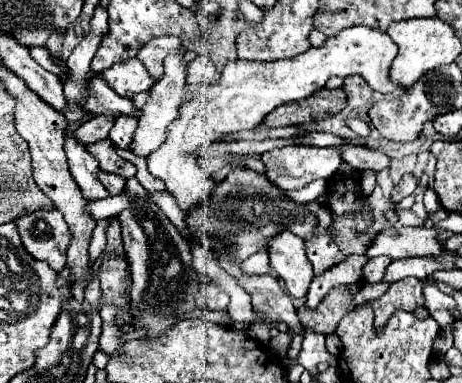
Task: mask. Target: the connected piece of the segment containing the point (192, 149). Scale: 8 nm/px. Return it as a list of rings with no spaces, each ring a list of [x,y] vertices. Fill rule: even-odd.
[[[352,26],[328,38],[324,46],[310,48],[294,58],[276,62],[246,62],[232,60],[222,68],[220,78],[206,86],[196,88],[192,98],[182,102],[182,112],[166,132],[166,140],[158,150],[148,156],[148,170],[154,178],[166,184],[168,194],[174,196],[182,214],[190,214],[196,206],[208,206],[214,178],[202,168],[198,150],[224,140],[242,130],[254,130],[264,118],[280,104],[292,100],[304,100],[320,90],[332,76],[362,76],[372,90],[390,94],[398,88],[390,80],[390,64],[398,52],[398,46],[386,32],[378,32],[366,26]]]

